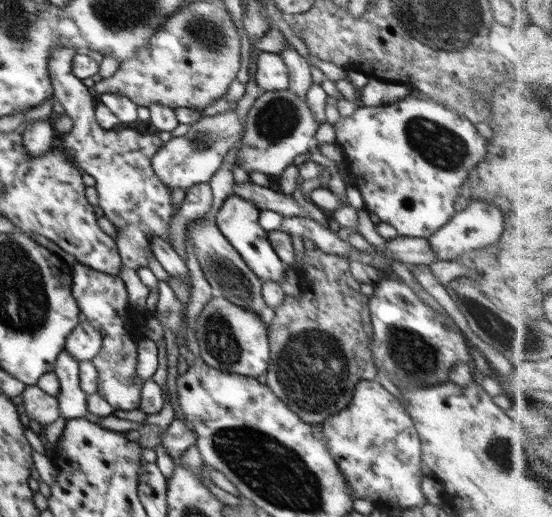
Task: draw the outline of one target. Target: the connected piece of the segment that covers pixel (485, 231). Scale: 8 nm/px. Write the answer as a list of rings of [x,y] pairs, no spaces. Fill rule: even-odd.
[[[471,200],[463,211],[456,212],[447,224],[427,239],[431,242],[431,249],[439,257],[439,261],[449,261],[465,252],[497,244],[503,230],[505,230],[503,213],[496,206],[490,202]]]

